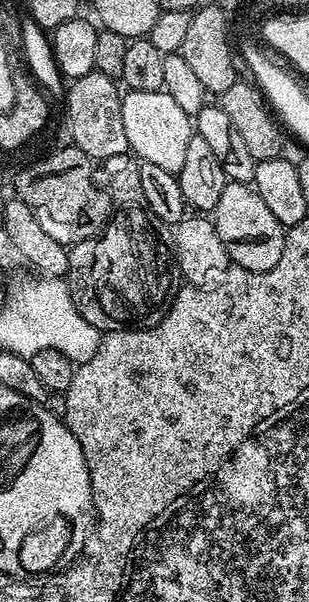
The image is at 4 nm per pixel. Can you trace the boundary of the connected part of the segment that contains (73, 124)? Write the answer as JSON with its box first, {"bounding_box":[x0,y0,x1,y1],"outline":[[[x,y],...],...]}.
{"bounding_box":[67,71,128,161],"outline":[[[100,71],[85,73],[85,77],[70,80],[67,91],[67,131],[71,134],[70,142],[84,151],[93,161],[99,159],[115,159],[128,154],[127,138],[125,137],[125,124],[121,121],[121,87],[118,82]]]}

